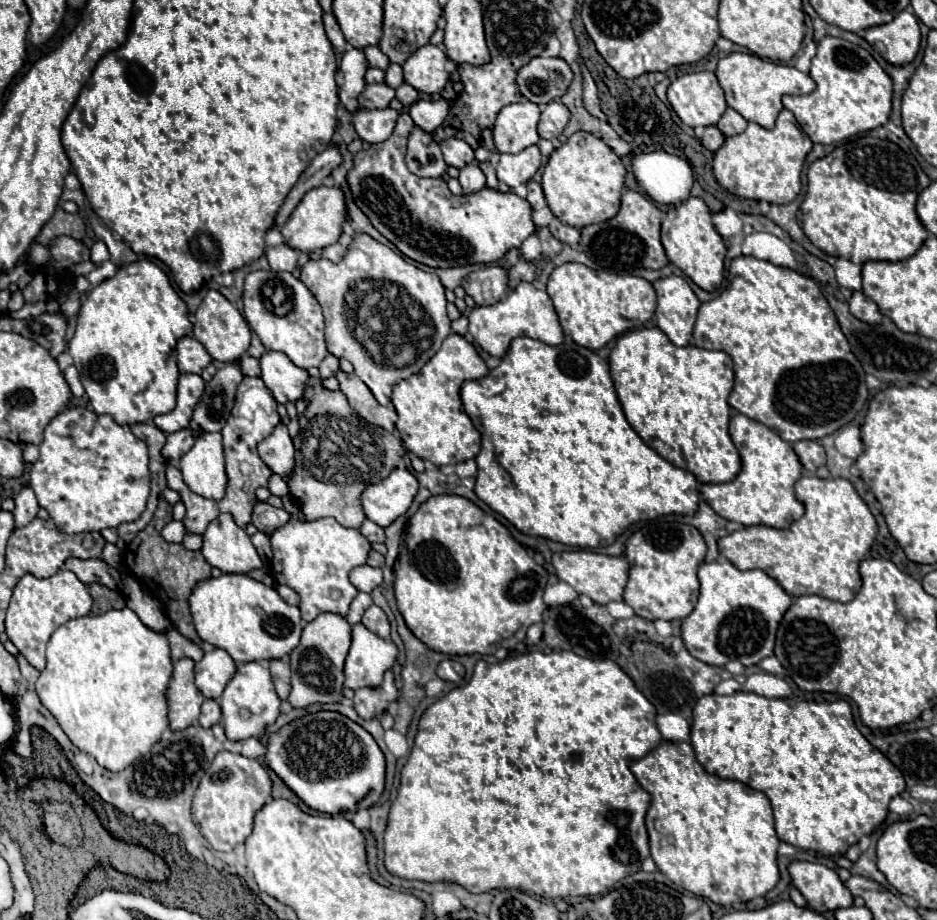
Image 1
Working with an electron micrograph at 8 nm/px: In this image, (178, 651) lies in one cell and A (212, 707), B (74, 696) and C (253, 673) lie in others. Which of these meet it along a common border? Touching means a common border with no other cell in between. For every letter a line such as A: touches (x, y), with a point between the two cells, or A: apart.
A: apart
B: touches (169, 647)
C: apart

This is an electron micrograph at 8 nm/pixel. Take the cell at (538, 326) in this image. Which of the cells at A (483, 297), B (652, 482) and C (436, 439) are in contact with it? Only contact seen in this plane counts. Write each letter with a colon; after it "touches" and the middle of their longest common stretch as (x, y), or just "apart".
A: touches (492, 302)
B: touches (532, 339)
C: touches (475, 344)

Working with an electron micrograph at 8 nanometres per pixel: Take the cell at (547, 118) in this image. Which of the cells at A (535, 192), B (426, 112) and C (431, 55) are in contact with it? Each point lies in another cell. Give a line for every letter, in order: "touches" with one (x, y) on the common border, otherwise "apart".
A: apart
B: apart
C: apart

